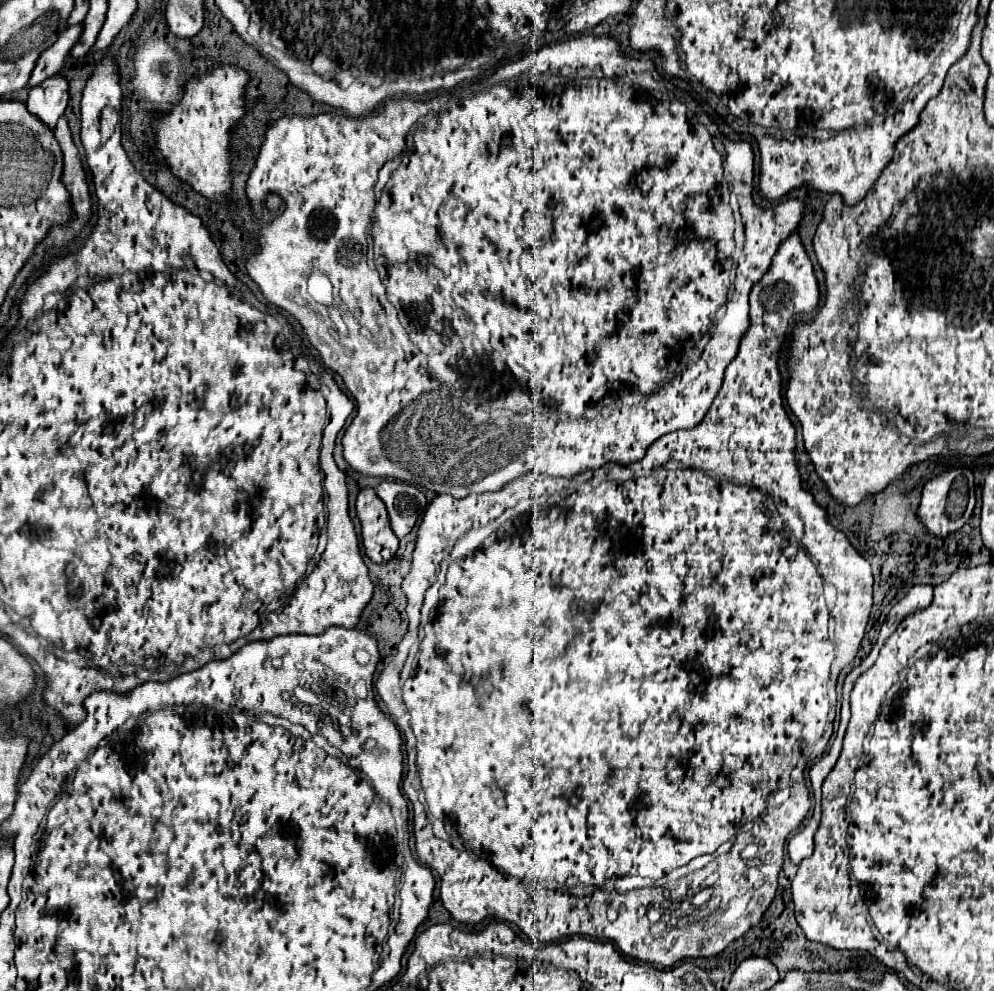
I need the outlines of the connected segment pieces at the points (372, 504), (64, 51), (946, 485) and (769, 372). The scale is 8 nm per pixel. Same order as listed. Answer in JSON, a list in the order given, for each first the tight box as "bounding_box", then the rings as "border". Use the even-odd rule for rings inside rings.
[{"bounding_box":[356,488,398,564],"border":[[[362,488],[358,492],[356,514],[362,524],[362,544],[366,556],[376,564],[384,564],[386,552],[390,554],[390,558],[396,554],[398,538],[390,526],[384,504],[376,498],[376,492],[372,488]]]},{"bounding_box":[30,24,84,86],"border":[[[84,24],[70,26],[64,34],[60,34],[60,38],[48,50],[44,50],[44,54],[40,56],[40,62],[36,62],[36,70],[32,70],[30,86],[40,84],[44,78],[56,76],[64,68],[66,58],[70,56],[70,50],[78,42],[82,30],[84,30]]]},{"bounding_box":[918,467,976,536],"border":[[[953,467],[936,474],[924,484],[922,490],[922,502],[918,508],[918,516],[924,522],[924,526],[934,534],[934,536],[946,536],[948,532],[960,530],[970,519],[976,504],[976,494],[974,486],[974,474],[971,468]],[[956,476],[964,476],[969,483],[969,502],[962,517],[951,519],[946,516],[944,506],[946,506],[946,496],[950,490],[950,484]]]},{"bounding_box":[376,232,874,968],"border":[[[794,232],[794,234],[792,234],[792,236],[790,236],[790,238],[788,238],[788,240],[786,240],[786,242],[784,242],[784,244],[782,244],[782,246],[780,246],[780,250],[778,250],[778,254],[776,254],[776,256],[774,256],[774,260],[772,260],[772,266],[770,266],[770,270],[768,270],[768,272],[766,272],[766,276],[764,276],[764,278],[762,278],[762,280],[760,280],[760,282],[758,282],[758,284],[756,284],[756,286],[754,286],[754,288],[752,288],[752,292],[750,292],[750,322],[752,322],[752,326],[750,326],[750,330],[748,330],[748,332],[746,332],[746,334],[744,334],[744,338],[742,338],[742,342],[740,342],[740,350],[738,350],[738,354],[736,354],[736,358],[734,358],[734,360],[732,360],[732,362],[730,362],[730,364],[728,364],[728,368],[726,368],[726,374],[724,374],[724,384],[722,384],[722,388],[720,388],[720,392],[718,392],[718,396],[716,396],[716,398],[714,398],[714,402],[712,402],[712,406],[710,406],[710,410],[708,410],[708,412],[707,412],[707,413],[706,413],[706,415],[705,415],[705,416],[704,416],[704,418],[703,418],[703,420],[702,420],[702,422],[700,422],[700,424],[698,424],[698,426],[696,426],[696,428],[692,428],[692,430],[676,430],[676,432],[670,432],[670,434],[666,434],[666,436],[662,436],[662,438],[660,438],[660,440],[656,440],[656,442],[654,442],[654,444],[652,444],[652,446],[650,446],[650,448],[648,448],[648,454],[646,454],[646,456],[644,456],[644,458],[642,458],[642,462],[636,462],[636,471],[637,471],[637,470],[644,470],[644,471],[645,471],[645,470],[646,470],[646,471],[647,471],[647,470],[649,470],[649,471],[650,471],[650,470],[652,470],[652,472],[650,472],[650,474],[644,474],[644,476],[637,476],[637,475],[636,475],[636,473],[638,473],[638,472],[636,472],[636,471],[635,471],[635,469],[634,469],[634,466],[635,466],[635,464],[633,464],[633,467],[632,467],[632,464],[631,464],[631,469],[632,469],[632,470],[633,470],[633,472],[634,472],[634,476],[632,476],[632,478],[618,478],[618,476],[616,476],[616,474],[614,474],[614,470],[616,470],[616,468],[612,468],[612,466],[604,466],[604,468],[600,468],[600,470],[596,470],[596,472],[592,472],[592,476],[588,476],[588,482],[570,482],[570,480],[564,480],[564,478],[552,478],[552,480],[547,480],[547,479],[548,479],[548,478],[547,478],[547,476],[546,476],[546,475],[542,475],[542,474],[536,474],[536,473],[535,473],[535,472],[529,472],[529,473],[528,473],[528,474],[525,474],[525,475],[524,475],[524,476],[522,476],[522,478],[518,478],[518,480],[514,480],[514,482],[510,482],[510,484],[506,484],[506,486],[504,486],[504,488],[502,488],[502,490],[496,490],[496,492],[484,492],[484,494],[478,494],[478,496],[474,496],[474,494],[472,494],[472,496],[466,496],[466,498],[464,498],[464,499],[461,499],[461,500],[457,500],[457,499],[456,499],[456,498],[452,498],[452,496],[450,496],[450,494],[440,494],[440,496],[436,496],[436,498],[434,498],[434,500],[432,500],[432,502],[430,502],[430,506],[428,506],[428,508],[426,508],[426,514],[424,514],[424,518],[422,518],[422,524],[420,524],[420,530],[418,530],[418,538],[416,538],[416,548],[414,548],[414,552],[412,552],[412,568],[410,568],[410,574],[408,574],[408,576],[410,576],[410,584],[406,584],[406,578],[404,578],[404,584],[402,584],[402,586],[404,586],[404,588],[402,588],[402,590],[404,590],[404,594],[406,594],[406,598],[408,598],[408,606],[406,606],[406,614],[408,614],[408,621],[409,621],[409,625],[408,625],[408,632],[406,632],[406,636],[404,636],[404,640],[402,640],[402,642],[400,642],[400,644],[398,644],[398,654],[396,654],[396,656],[394,656],[394,658],[390,658],[390,660],[388,660],[388,662],[386,662],[386,668],[384,668],[384,672],[382,672],[382,674],[380,674],[380,678],[378,678],[378,682],[376,682],[376,692],[378,692],[378,694],[380,694],[380,698],[382,698],[382,700],[384,700],[384,704],[386,704],[386,708],[388,708],[388,714],[390,714],[390,716],[392,716],[392,720],[394,720],[394,724],[396,724],[396,726],[398,726],[398,728],[400,728],[400,730],[402,730],[402,732],[404,732],[404,738],[406,738],[406,758],[408,758],[408,774],[406,774],[406,778],[404,778],[404,782],[402,782],[402,788],[404,788],[404,792],[406,792],[406,796],[408,796],[408,798],[410,798],[410,802],[412,802],[412,808],[414,808],[414,838],[416,838],[416,852],[418,852],[418,858],[420,858],[420,860],[422,860],[422,862],[424,862],[424,864],[428,864],[428,866],[430,866],[430,868],[434,868],[434,870],[436,870],[436,872],[438,872],[438,874],[440,874],[440,878],[442,878],[442,884],[440,884],[440,898],[442,898],[442,904],[444,904],[444,908],[446,908],[446,910],[448,910],[448,912],[450,912],[450,914],[452,914],[452,918],[456,918],[456,920],[458,920],[458,922],[466,922],[466,924],[478,924],[478,922],[482,922],[482,920],[498,920],[498,922],[512,922],[512,924],[516,924],[516,926],[518,926],[518,928],[520,928],[520,930],[522,930],[522,932],[524,932],[524,934],[526,934],[526,936],[528,936],[528,938],[530,938],[530,940],[532,940],[532,942],[552,942],[552,940],[558,940],[558,938],[566,938],[566,936],[590,936],[590,938],[598,938],[598,940],[612,940],[612,942],[616,942],[616,944],[618,944],[618,948],[620,948],[620,950],[622,950],[622,952],[624,952],[624,954],[628,954],[628,956],[632,956],[632,958],[636,958],[636,960],[642,960],[642,962],[650,962],[650,964],[660,964],[660,966],[666,966],[666,968],[670,968],[670,966],[674,966],[674,964],[676,964],[676,962],[680,962],[680,960],[684,960],[684,958],[710,958],[710,956],[716,956],[716,954],[720,954],[720,952],[722,952],[722,950],[724,950],[724,948],[726,948],[726,946],[728,946],[728,944],[730,944],[730,942],[732,942],[732,940],[736,940],[736,938],[740,938],[740,936],[742,936],[742,934],[746,934],[746,932],[748,932],[748,930],[750,930],[750,928],[752,928],[752,926],[756,926],[756,924],[758,924],[758,922],[760,922],[760,918],[762,918],[762,914],[764,914],[764,912],[766,912],[766,908],[768,908],[768,906],[770,906],[770,902],[772,902],[772,898],[774,898],[774,894],[776,894],[776,886],[778,886],[778,872],[780,872],[780,870],[782,870],[782,856],[784,856],[784,842],[786,842],[786,836],[788,836],[788,834],[792,834],[792,832],[794,832],[794,830],[798,830],[798,828],[800,828],[800,824],[802,824],[802,820],[804,820],[804,818],[806,818],[806,814],[808,814],[808,810],[810,810],[810,807],[811,807],[811,800],[810,800],[810,796],[809,796],[809,792],[808,792],[808,789],[807,789],[807,786],[806,786],[806,784],[805,784],[805,780],[804,780],[804,771],[805,771],[805,769],[806,769],[806,766],[807,766],[807,763],[808,763],[808,762],[809,762],[809,761],[810,761],[810,760],[811,760],[811,758],[812,758],[812,756],[811,756],[811,755],[810,755],[810,754],[809,754],[809,753],[810,753],[810,752],[812,752],[812,753],[813,753],[813,750],[810,750],[810,748],[815,748],[815,747],[825,747],[825,749],[826,749],[826,748],[827,748],[827,746],[828,746],[828,744],[829,744],[829,740],[830,740],[830,738],[831,738],[831,736],[832,736],[832,734],[833,734],[833,723],[834,723],[834,720],[835,720],[835,716],[836,716],[836,701],[837,701],[837,694],[836,694],[836,685],[837,685],[837,680],[838,680],[838,677],[839,677],[839,674],[840,674],[840,672],[841,672],[841,671],[842,671],[842,669],[843,669],[843,668],[844,668],[844,667],[845,667],[845,666],[846,666],[846,665],[847,665],[847,664],[848,664],[848,663],[851,663],[851,662],[853,662],[853,661],[854,661],[854,659],[855,659],[855,657],[856,657],[856,655],[857,655],[857,653],[858,653],[858,650],[859,650],[859,647],[860,647],[860,642],[862,642],[862,638],[864,638],[864,630],[866,630],[866,624],[868,624],[868,618],[870,618],[870,608],[872,608],[872,582],[874,582],[874,576],[872,576],[872,566],[870,566],[870,562],[868,562],[868,560],[866,560],[866,558],[864,558],[864,556],[862,556],[862,554],[860,554],[860,552],[858,552],[858,550],[856,550],[856,548],[854,548],[854,546],[852,546],[852,545],[851,545],[851,543],[850,543],[850,540],[848,540],[848,538],[846,538],[846,535],[845,535],[845,534],[844,534],[844,532],[842,532],[842,530],[836,530],[836,528],[834,528],[834,526],[832,526],[832,524],[830,524],[830,518],[828,518],[828,514],[826,514],[826,511],[825,511],[825,510],[824,510],[824,509],[823,509],[823,508],[821,508],[821,507],[820,507],[820,506],[819,506],[819,505],[818,505],[818,504],[817,504],[817,503],[816,503],[816,500],[814,500],[814,496],[812,496],[812,494],[810,494],[810,492],[806,492],[806,490],[804,490],[804,488],[802,488],[802,482],[800,482],[800,474],[798,474],[798,468],[796,468],[796,460],[794,460],[794,446],[796,446],[796,442],[794,442],[794,426],[792,426],[792,422],[790,422],[790,416],[788,416],[788,414],[786,414],[786,410],[784,410],[784,404],[782,404],[782,374],[780,374],[780,368],[778,368],[778,360],[780,360],[780,354],[782,354],[782,346],[784,346],[784,344],[786,344],[786,338],[788,338],[788,332],[790,332],[790,322],[792,322],[792,320],[794,320],[794,318],[796,318],[796,316],[800,316],[800,314],[810,314],[810,312],[812,312],[812,310],[816,310],[816,306],[818,306],[818,302],[820,302],[820,286],[818,286],[818,278],[816,278],[816,274],[814,274],[814,268],[812,268],[812,260],[810,260],[810,256],[808,256],[808,252],[806,252],[806,248],[804,248],[804,244],[802,244],[802,240],[800,240],[800,234],[798,234],[798,232]],[[780,503],[782,503],[782,504],[786,504],[786,506],[790,506],[790,515],[787,515],[787,517],[782,517],[782,516],[780,516],[780,512],[778,512],[778,510],[776,510],[776,504],[780,504]],[[416,645],[417,645],[417,646],[418,646],[418,648],[419,648],[419,649],[418,649],[418,652],[417,652],[417,654],[416,654],[416,657],[415,657],[415,659],[414,659],[414,661],[413,661],[413,663],[412,663],[412,667],[413,667],[413,674],[412,674],[412,675],[411,675],[411,676],[410,676],[410,680],[406,680],[406,684],[404,684],[404,701],[403,701],[403,697],[402,697],[402,687],[403,687],[403,685],[401,685],[401,684],[400,684],[400,678],[401,678],[401,672],[402,672],[402,666],[404,666],[404,665],[405,665],[405,661],[406,661],[406,659],[407,659],[407,657],[408,657],[408,655],[409,655],[409,652],[410,652],[410,651],[411,651],[411,648],[412,648],[412,647],[414,647],[414,646],[416,646]],[[418,784],[420,784],[420,785],[421,785],[421,787],[422,787],[422,791],[423,791],[423,792],[424,792],[424,797],[425,797],[425,800],[426,800],[426,803],[427,803],[427,806],[428,806],[428,807],[426,807],[426,804],[424,804],[424,800],[422,800],[422,798],[420,798],[420,790],[418,790]],[[428,817],[429,817],[429,819],[430,819],[430,820],[431,820],[431,824],[432,824],[432,821],[442,821],[442,822],[444,822],[444,826],[446,826],[446,832],[448,832],[448,834],[450,834],[450,836],[452,836],[452,838],[458,838],[458,840],[462,840],[462,844],[464,844],[464,846],[465,846],[465,848],[464,848],[464,849],[467,849],[467,850],[460,850],[460,848],[458,848],[458,847],[455,847],[455,846],[454,846],[454,845],[453,845],[453,844],[450,844],[450,843],[451,843],[451,841],[452,841],[452,839],[451,839],[451,838],[450,838],[450,839],[448,839],[448,841],[450,841],[450,842],[446,842],[446,840],[440,840],[440,838],[436,838],[436,836],[434,836],[434,834],[432,834],[432,828],[430,828],[430,820],[428,820]],[[750,842],[754,842],[754,844],[756,844],[756,846],[758,846],[758,854],[756,854],[756,856],[754,856],[754,858],[750,858],[750,860],[742,860],[742,856],[740,856],[740,852],[742,852],[742,850],[744,850],[744,848],[746,848],[746,846],[748,846],[748,844],[750,844]],[[702,872],[704,872],[704,876],[708,876],[708,874],[714,874],[714,876],[712,876],[712,884],[710,884],[710,886],[708,886],[708,890],[710,890],[710,896],[708,896],[708,900],[706,900],[706,902],[704,902],[704,904],[702,904],[702,906],[701,906],[701,907],[700,907],[700,908],[698,908],[698,906],[694,906],[694,910],[692,910],[692,912],[694,912],[694,914],[692,914],[692,912],[690,912],[690,920],[688,920],[688,922],[680,922],[680,924],[678,924],[678,928],[674,928],[674,934],[664,934],[664,936],[662,936],[662,938],[656,938],[656,940],[654,940],[654,942],[648,942],[648,938],[650,938],[650,934],[652,934],[652,930],[650,930],[650,928],[652,928],[652,924],[650,924],[650,920],[648,920],[648,918],[646,918],[646,910],[644,910],[644,914],[640,914],[640,906],[645,906],[645,907],[648,907],[648,905],[649,905],[649,906],[650,906],[650,905],[652,905],[652,904],[656,904],[656,903],[658,903],[658,902],[657,902],[657,901],[661,901],[661,902],[663,902],[663,901],[662,901],[662,899],[664,899],[664,900],[666,900],[666,897],[664,897],[664,895],[663,895],[663,893],[664,893],[664,891],[665,891],[665,889],[666,889],[666,887],[668,887],[668,886],[669,886],[669,902],[670,902],[670,900],[671,900],[671,901],[673,901],[673,900],[674,900],[674,898],[673,898],[673,897],[672,897],[672,896],[673,896],[673,895],[674,895],[674,896],[675,896],[675,894],[676,894],[676,896],[677,896],[677,897],[676,897],[676,899],[677,899],[677,898],[682,898],[682,899],[684,899],[684,898],[686,898],[686,896],[688,896],[688,876],[690,876],[690,874],[689,874],[689,873],[691,873],[691,874],[702,874]],[[528,878],[536,878],[536,880],[554,880],[554,882],[530,882],[530,880],[528,880]],[[578,884],[588,884],[588,896],[586,896],[586,898],[576,898],[576,896],[570,896],[570,894],[556,894],[556,891],[560,891],[560,892],[561,892],[561,893],[562,893],[562,892],[563,892],[563,890],[564,890],[564,891],[565,891],[565,890],[567,890],[567,889],[569,889],[569,888],[567,888],[567,887],[565,887],[565,886],[578,886]]]}]

